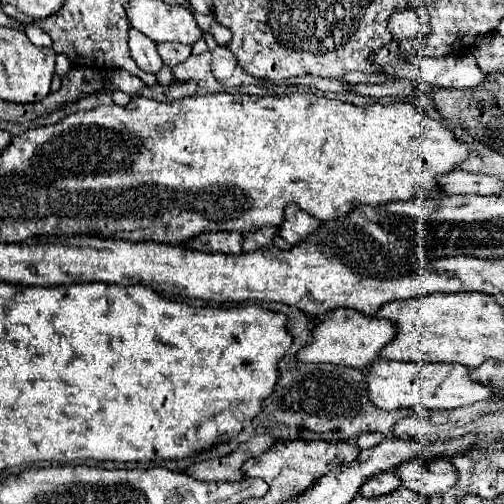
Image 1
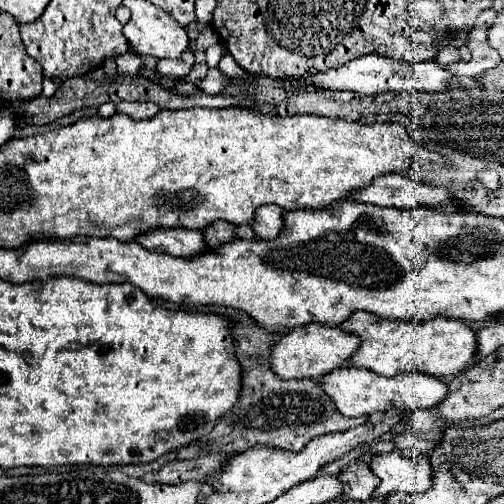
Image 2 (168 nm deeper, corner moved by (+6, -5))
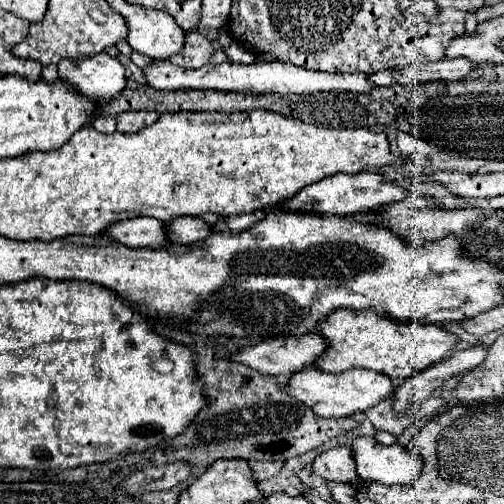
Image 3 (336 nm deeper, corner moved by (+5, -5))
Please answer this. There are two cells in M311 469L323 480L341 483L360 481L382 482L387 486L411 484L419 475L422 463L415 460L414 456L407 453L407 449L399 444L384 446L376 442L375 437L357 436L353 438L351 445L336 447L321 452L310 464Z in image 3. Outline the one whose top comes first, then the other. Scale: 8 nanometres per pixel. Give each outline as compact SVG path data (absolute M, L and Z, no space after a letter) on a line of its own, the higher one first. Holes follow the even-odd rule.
M357 436L351 445L360 481L382 482L387 486L411 484L419 475L422 463L399 444L384 446L375 437Z
M336 447L321 452L310 464L311 469L323 480L341 483L351 483L358 479L355 460L350 447Z

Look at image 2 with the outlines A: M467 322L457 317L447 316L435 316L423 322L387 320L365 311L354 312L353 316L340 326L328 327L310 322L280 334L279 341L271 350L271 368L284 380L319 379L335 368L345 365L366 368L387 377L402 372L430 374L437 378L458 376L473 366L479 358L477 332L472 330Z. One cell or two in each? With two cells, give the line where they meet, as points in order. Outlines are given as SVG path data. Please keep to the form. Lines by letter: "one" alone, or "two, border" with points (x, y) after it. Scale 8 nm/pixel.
A: two, border (340, 325), (349, 333), (355, 333), (360, 339), (359, 346), (349, 358), (349, 364)

